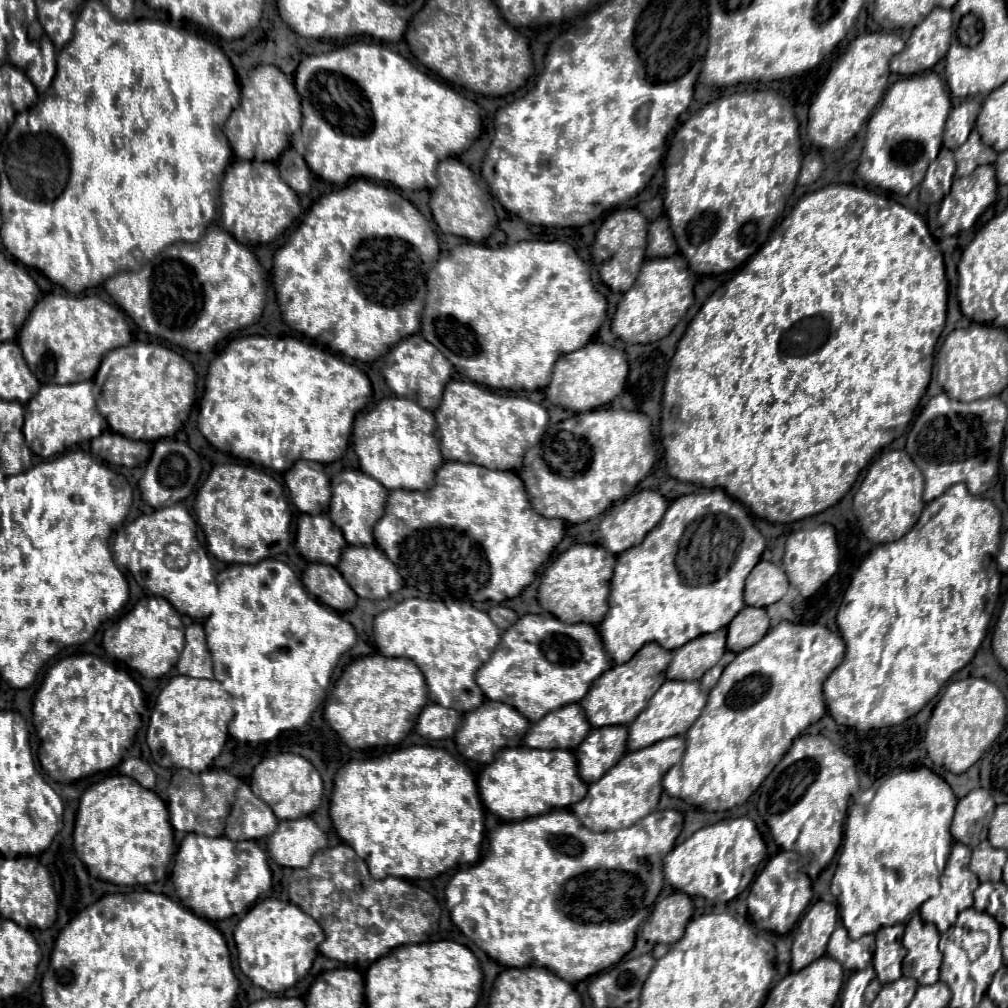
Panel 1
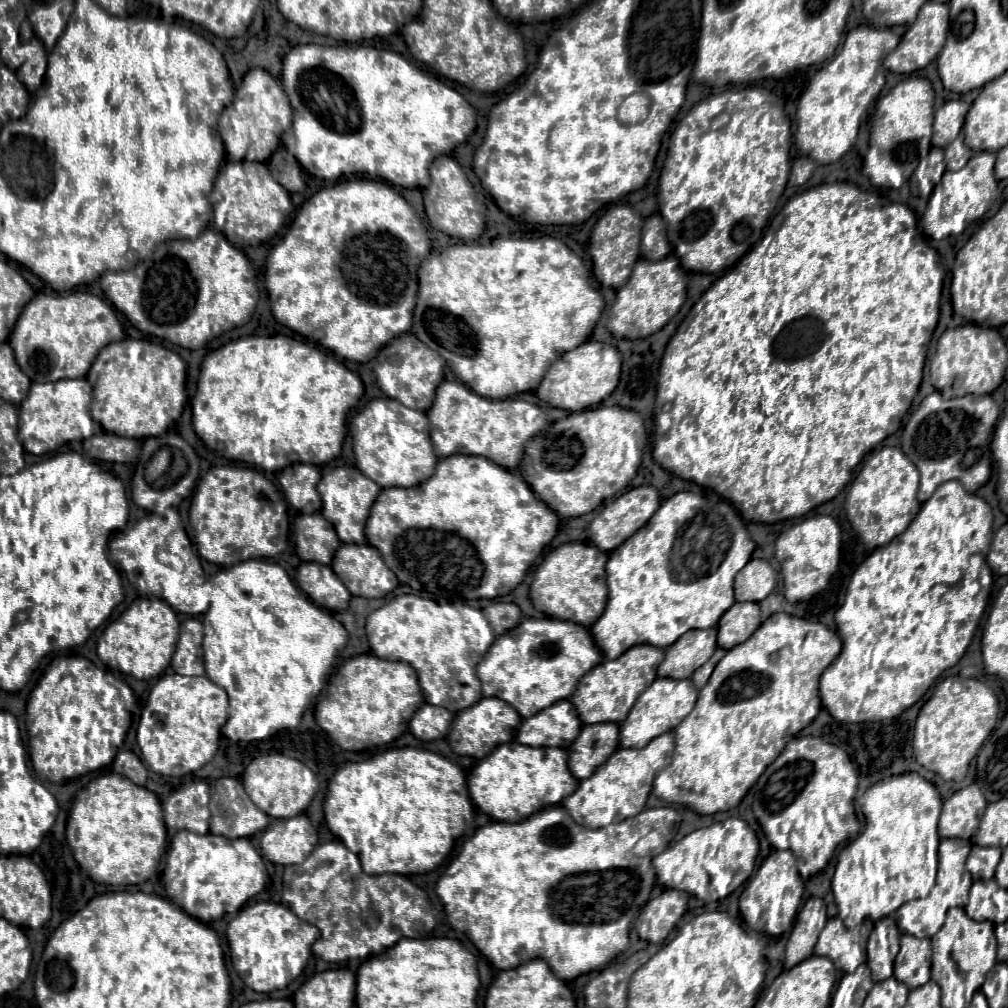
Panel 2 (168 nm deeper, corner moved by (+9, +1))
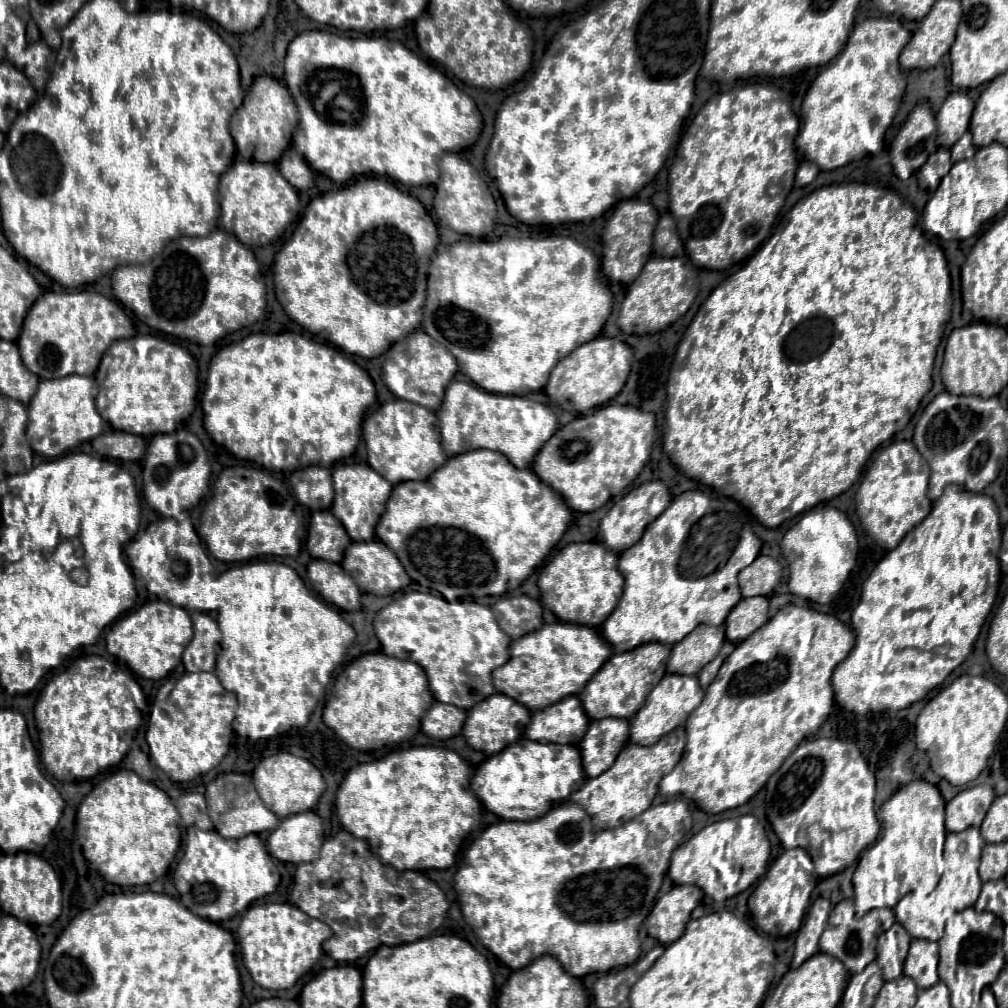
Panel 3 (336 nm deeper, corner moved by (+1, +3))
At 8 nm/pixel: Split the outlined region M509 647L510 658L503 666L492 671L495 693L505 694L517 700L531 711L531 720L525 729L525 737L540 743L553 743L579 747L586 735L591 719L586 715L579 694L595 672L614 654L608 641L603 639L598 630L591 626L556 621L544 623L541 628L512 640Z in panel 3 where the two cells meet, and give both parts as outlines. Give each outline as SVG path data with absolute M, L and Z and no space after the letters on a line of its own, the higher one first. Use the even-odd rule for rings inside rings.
M559 620L553 624L544 623L541 628L511 643L510 658L491 674L495 693L517 700L531 713L557 704L567 696L579 696L590 678L614 654L598 630Z
M567 696L557 704L531 713L524 736L540 743L579 747L590 721L579 697Z

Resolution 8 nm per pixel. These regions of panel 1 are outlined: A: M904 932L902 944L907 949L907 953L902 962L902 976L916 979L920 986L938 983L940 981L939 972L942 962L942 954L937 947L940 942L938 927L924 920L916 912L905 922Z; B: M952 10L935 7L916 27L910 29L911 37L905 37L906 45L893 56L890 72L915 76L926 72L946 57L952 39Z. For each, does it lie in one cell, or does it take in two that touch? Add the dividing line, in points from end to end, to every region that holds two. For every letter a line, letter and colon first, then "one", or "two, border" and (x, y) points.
A: one
B: one

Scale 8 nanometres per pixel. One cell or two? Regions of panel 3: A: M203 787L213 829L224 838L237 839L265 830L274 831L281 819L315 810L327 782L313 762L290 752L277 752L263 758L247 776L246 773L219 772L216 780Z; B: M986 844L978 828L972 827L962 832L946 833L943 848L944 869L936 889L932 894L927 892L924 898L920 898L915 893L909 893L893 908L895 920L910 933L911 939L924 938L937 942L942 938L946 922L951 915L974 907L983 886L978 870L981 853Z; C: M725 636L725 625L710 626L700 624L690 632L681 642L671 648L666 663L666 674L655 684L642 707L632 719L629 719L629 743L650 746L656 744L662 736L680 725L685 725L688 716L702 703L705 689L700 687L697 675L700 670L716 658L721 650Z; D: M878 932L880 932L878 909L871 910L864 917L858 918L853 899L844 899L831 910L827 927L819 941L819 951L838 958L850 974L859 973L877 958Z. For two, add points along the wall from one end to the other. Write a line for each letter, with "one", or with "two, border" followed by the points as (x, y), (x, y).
A: two, border (250, 774), (253, 786), (261, 801), (280, 819)
B: one
C: two, border (666, 673), (681, 674), (696, 675)
D: one

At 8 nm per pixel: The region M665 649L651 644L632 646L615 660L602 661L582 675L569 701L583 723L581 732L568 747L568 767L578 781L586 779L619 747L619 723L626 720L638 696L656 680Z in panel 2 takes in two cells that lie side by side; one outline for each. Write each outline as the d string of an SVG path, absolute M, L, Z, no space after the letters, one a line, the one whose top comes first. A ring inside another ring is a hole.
M651 644L632 646L615 660L602 661L582 675L569 701L578 711L578 717L585 724L603 722L622 723L634 706L638 696L656 680L657 669L663 662L665 649Z
M619 723L583 725L568 747L568 767L578 781L586 779L619 747Z

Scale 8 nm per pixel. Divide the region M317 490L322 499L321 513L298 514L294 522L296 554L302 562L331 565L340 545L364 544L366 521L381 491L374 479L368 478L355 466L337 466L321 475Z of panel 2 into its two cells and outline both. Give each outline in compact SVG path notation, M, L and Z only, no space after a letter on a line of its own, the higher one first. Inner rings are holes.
M337 466L321 475L317 490L322 499L321 514L334 526L336 535L344 544L367 543L365 537L366 521L371 508L381 491L374 479L368 478L355 466Z
M321 513L298 514L293 525L296 554L302 562L331 565L338 547L343 544L334 526Z

